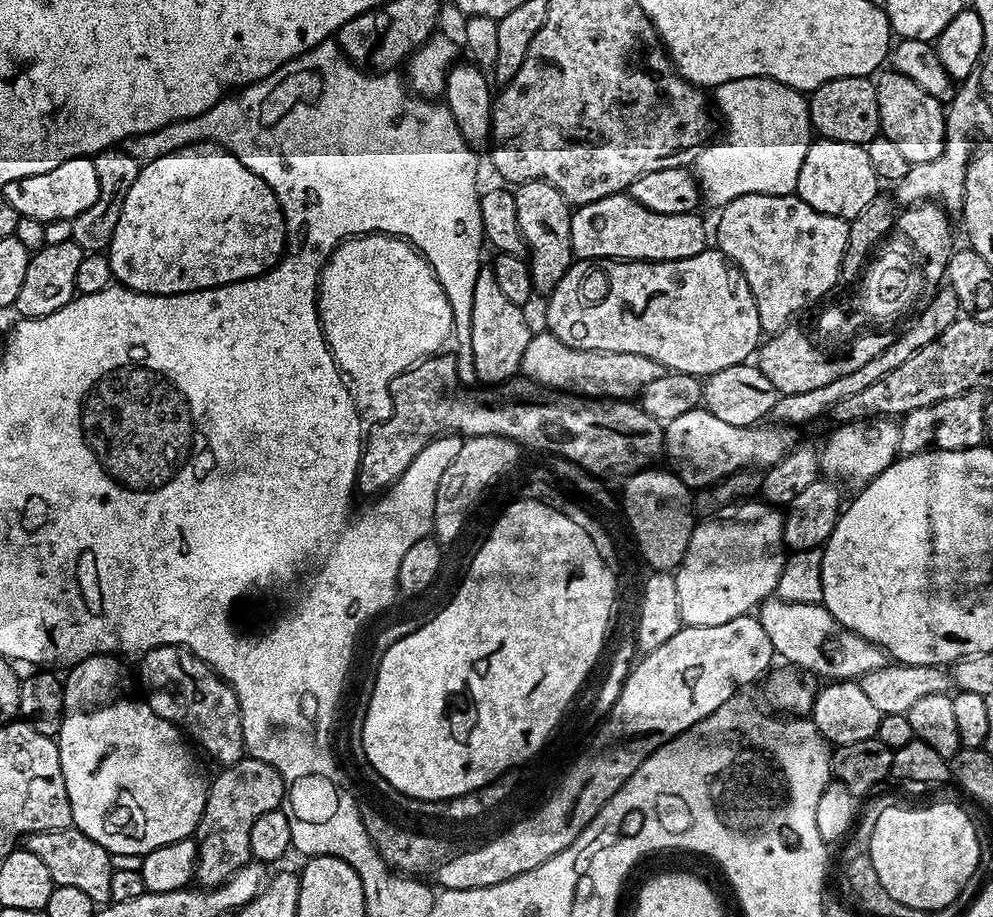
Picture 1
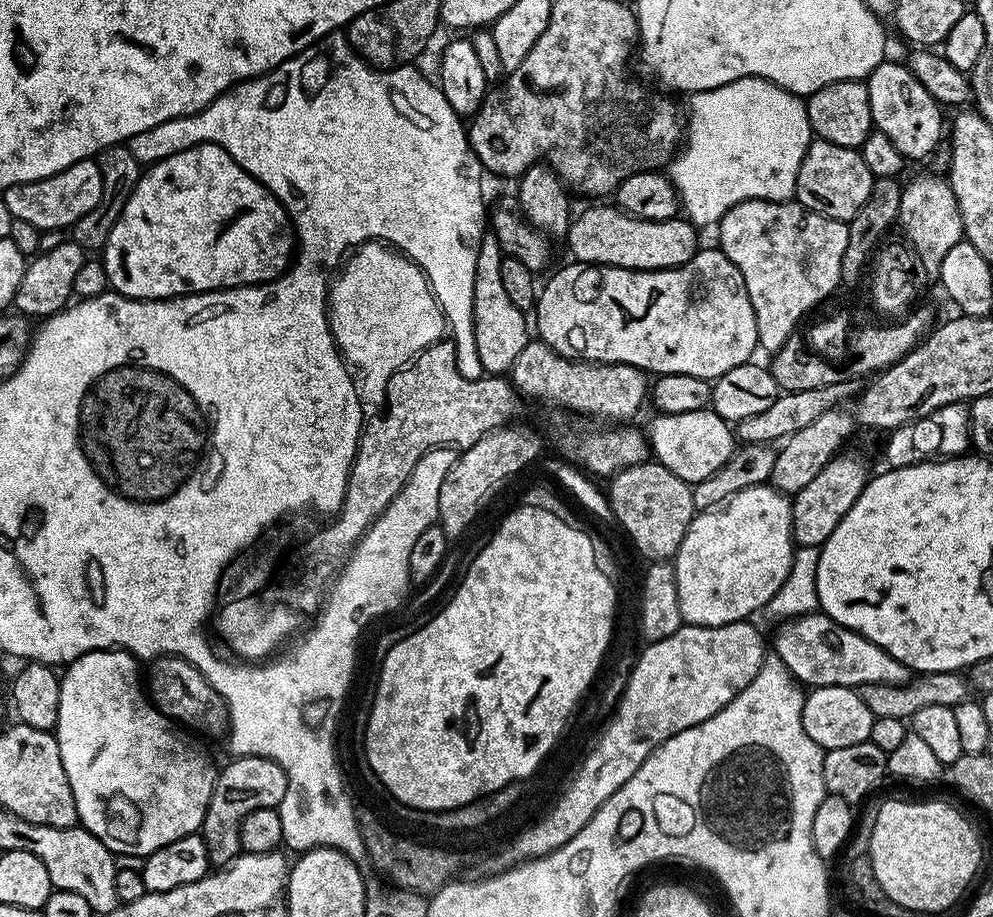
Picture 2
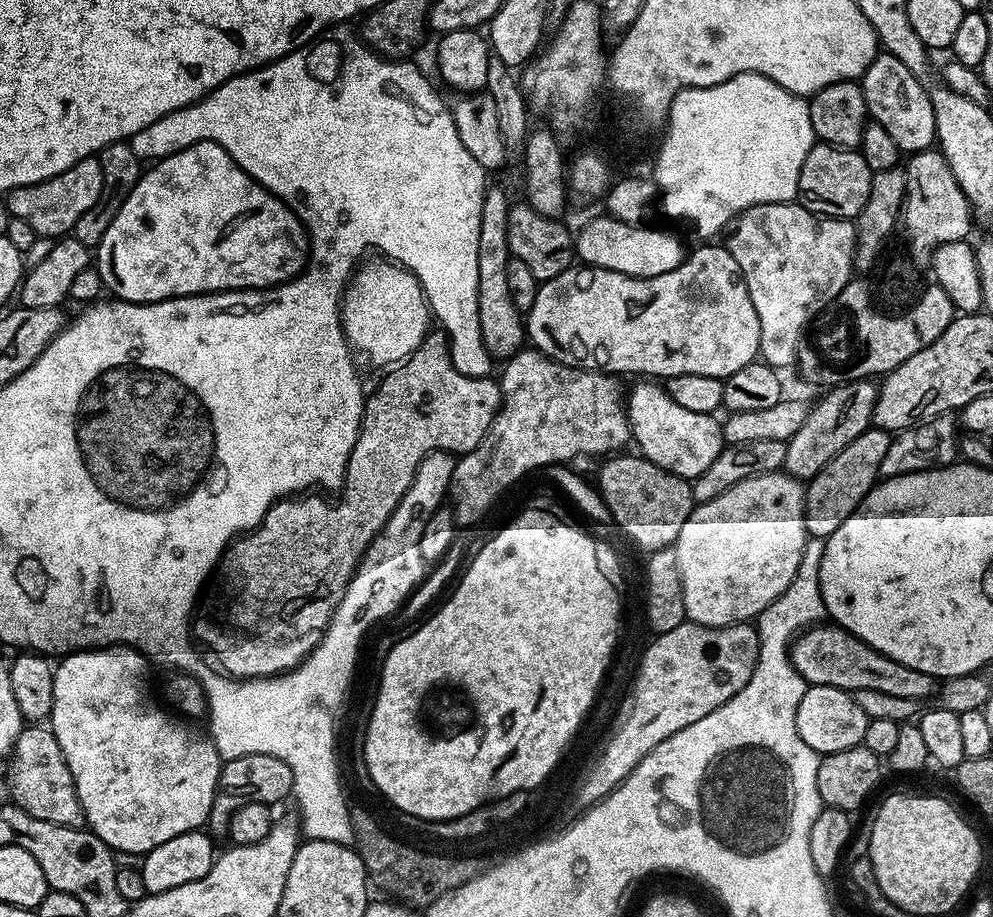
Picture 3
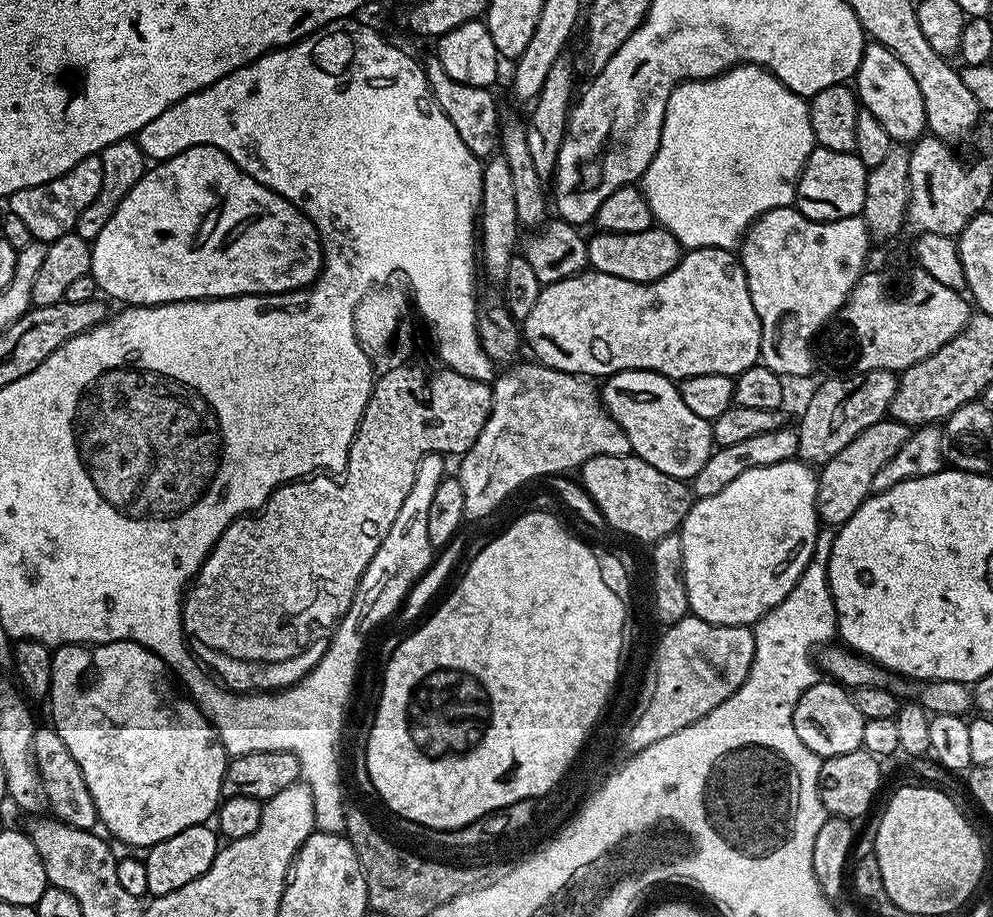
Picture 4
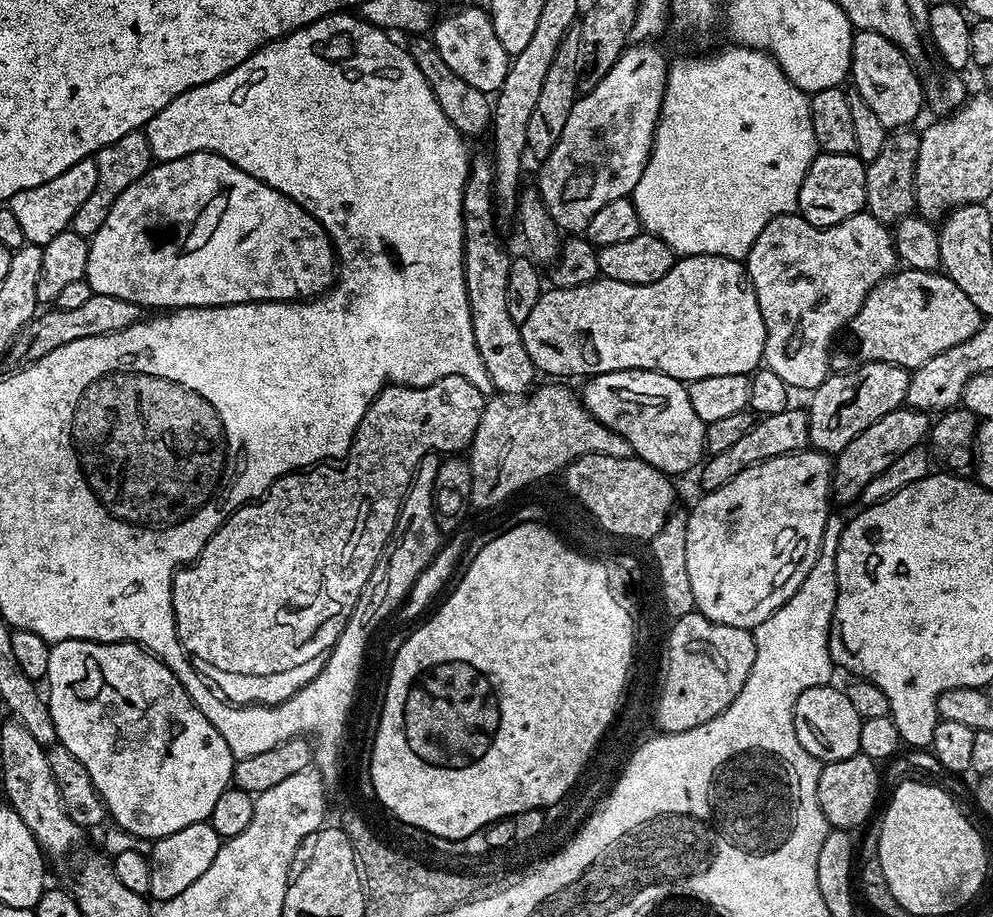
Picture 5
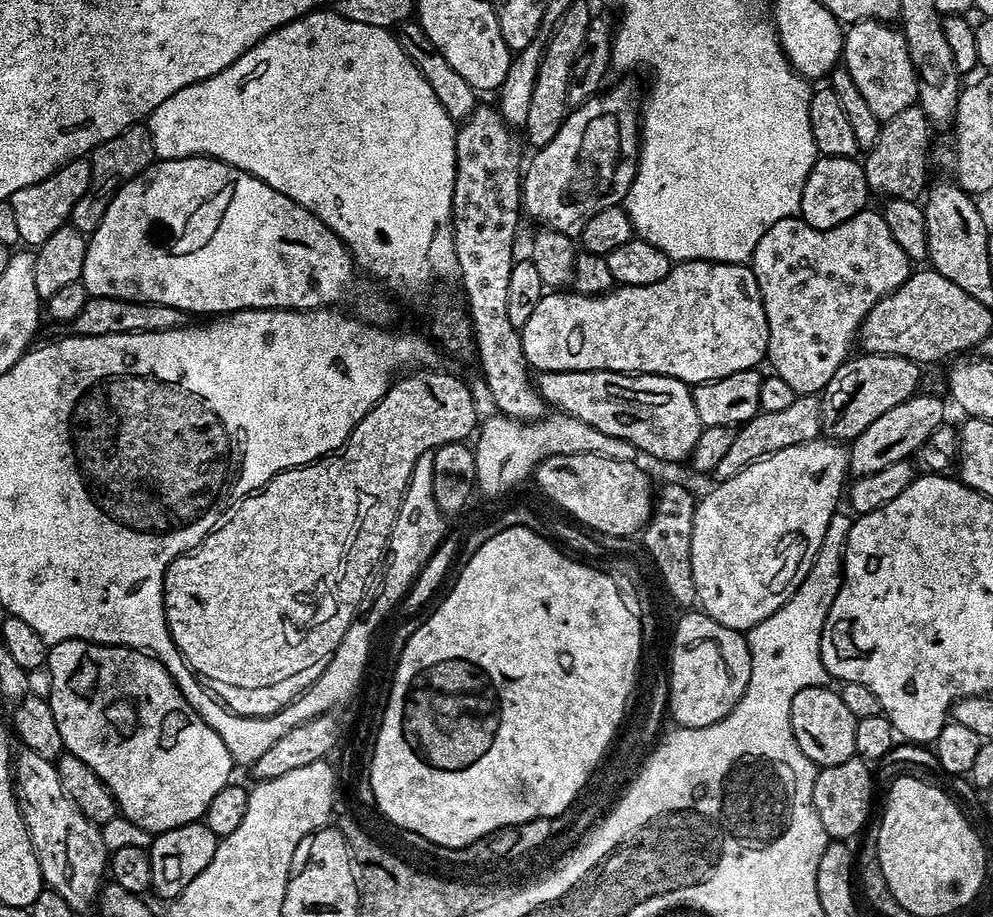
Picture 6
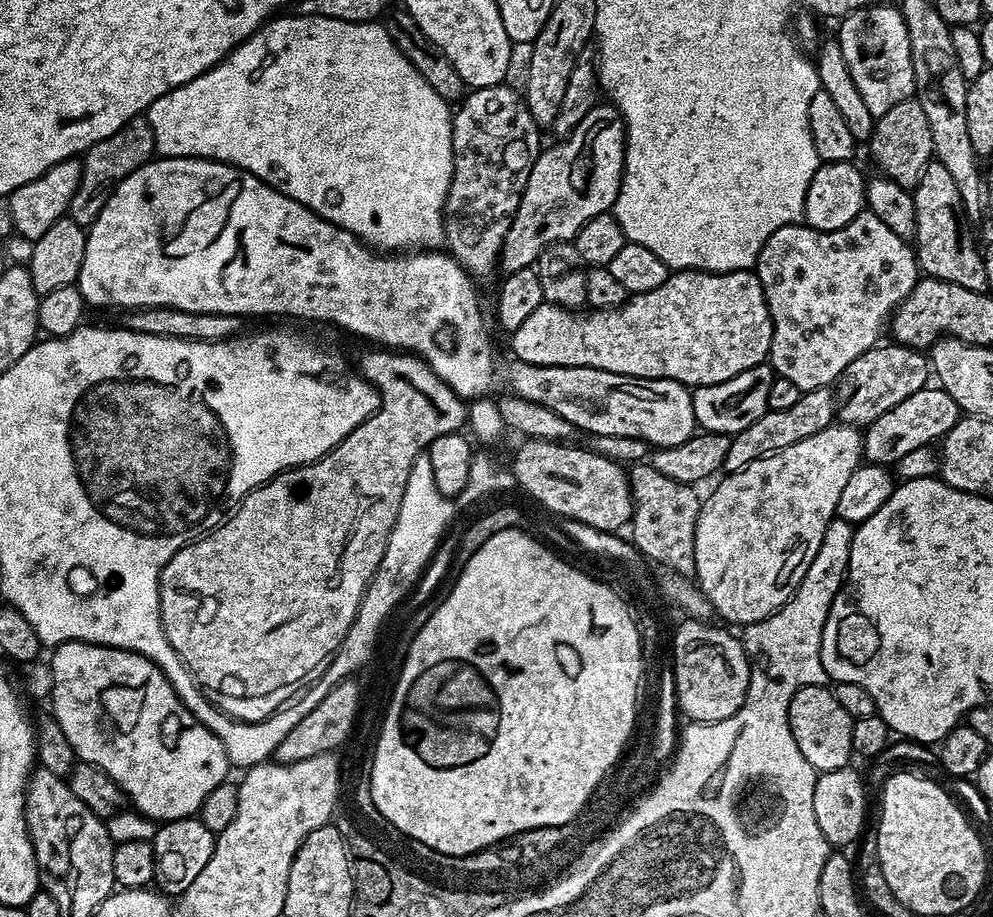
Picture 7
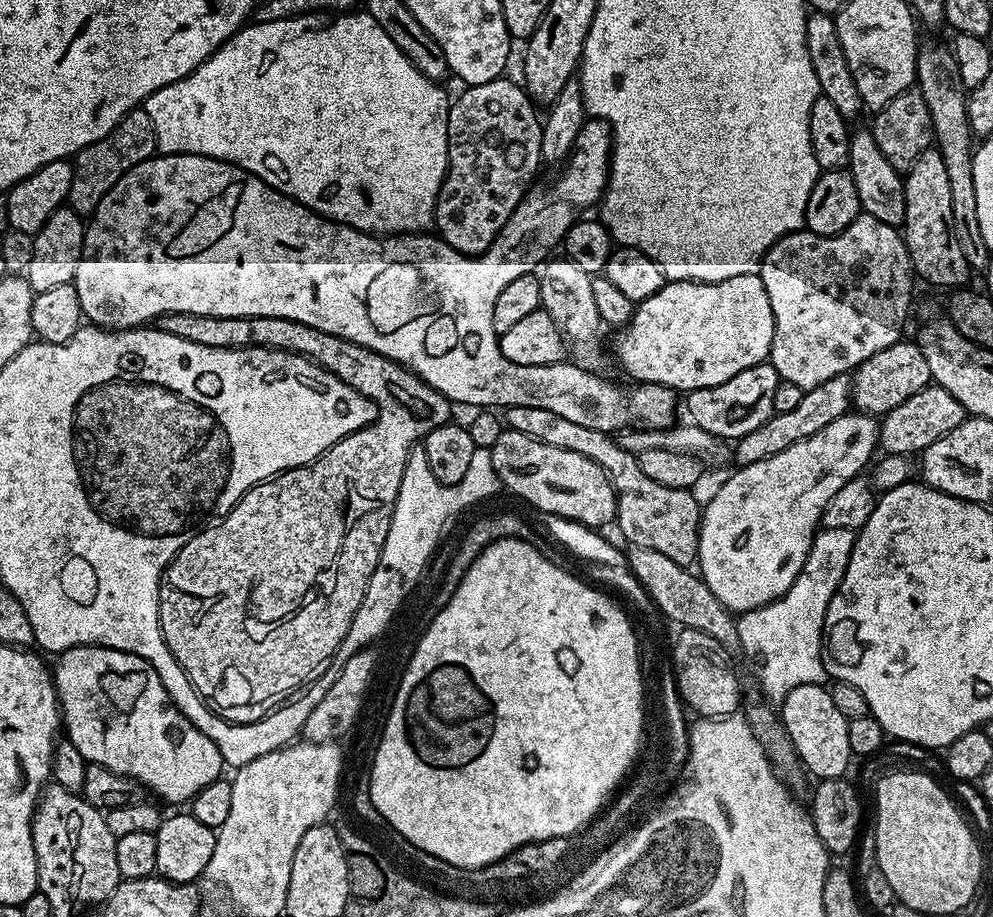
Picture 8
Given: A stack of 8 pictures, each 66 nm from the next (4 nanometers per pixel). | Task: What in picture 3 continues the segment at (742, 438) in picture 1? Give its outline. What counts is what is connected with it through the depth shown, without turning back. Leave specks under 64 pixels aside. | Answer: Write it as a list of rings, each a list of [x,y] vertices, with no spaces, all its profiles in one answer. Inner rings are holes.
[[[636,382],[626,392],[628,424],[632,427],[632,440],[637,444],[639,455],[645,456],[662,470],[680,476],[689,482],[695,480],[702,470],[707,470],[710,462],[718,458],[725,448],[724,429],[715,415],[694,414],[685,410],[670,398],[667,387],[656,382]]]

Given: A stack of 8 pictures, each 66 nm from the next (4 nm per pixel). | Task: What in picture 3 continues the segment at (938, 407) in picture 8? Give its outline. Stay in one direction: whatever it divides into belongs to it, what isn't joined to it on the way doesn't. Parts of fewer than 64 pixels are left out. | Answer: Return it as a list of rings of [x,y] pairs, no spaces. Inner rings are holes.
[[[875,426],[868,427],[850,446],[846,446],[818,474],[814,479],[807,481],[804,493],[804,517],[809,537],[827,538],[854,514],[857,508],[864,503],[870,489],[876,487],[881,479],[880,467],[882,458],[886,458],[886,450],[890,450],[893,433]]]

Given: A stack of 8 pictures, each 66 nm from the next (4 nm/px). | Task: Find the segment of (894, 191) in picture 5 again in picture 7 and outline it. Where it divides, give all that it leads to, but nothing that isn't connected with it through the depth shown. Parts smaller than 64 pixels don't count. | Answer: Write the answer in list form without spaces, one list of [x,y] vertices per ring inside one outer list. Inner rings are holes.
[[[916,98],[898,102],[886,114],[876,117],[876,125],[870,141],[872,160],[877,164],[879,175],[893,180],[903,188],[915,189],[926,166],[933,159],[934,141],[931,138],[929,119]]]

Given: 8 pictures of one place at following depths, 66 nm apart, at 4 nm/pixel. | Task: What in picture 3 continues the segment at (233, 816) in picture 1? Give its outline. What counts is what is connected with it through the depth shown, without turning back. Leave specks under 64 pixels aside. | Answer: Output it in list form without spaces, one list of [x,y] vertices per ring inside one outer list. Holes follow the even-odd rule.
[[[270,754],[233,756],[223,761],[220,781],[216,787],[216,797],[208,815],[207,827],[213,833],[227,833],[230,818],[242,806],[246,806],[250,802],[262,802],[269,806],[276,806],[279,800],[289,799],[291,796],[290,766],[286,766],[286,762],[282,762],[282,758],[274,758]]]

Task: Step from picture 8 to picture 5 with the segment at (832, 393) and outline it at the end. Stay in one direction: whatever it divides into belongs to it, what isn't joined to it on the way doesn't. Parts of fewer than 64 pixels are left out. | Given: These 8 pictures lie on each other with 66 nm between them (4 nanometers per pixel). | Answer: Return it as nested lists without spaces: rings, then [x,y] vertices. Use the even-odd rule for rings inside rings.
[[[789,406],[783,408],[778,414],[760,416],[750,430],[750,434],[745,434],[737,444],[722,450],[722,454],[709,455],[699,465],[701,489],[704,492],[713,492],[722,486],[726,486],[726,482],[730,482],[730,478],[738,478],[738,474],[742,474],[742,470],[754,466],[758,462],[778,458],[782,454],[805,451],[809,447],[809,434],[808,413],[803,407]]]

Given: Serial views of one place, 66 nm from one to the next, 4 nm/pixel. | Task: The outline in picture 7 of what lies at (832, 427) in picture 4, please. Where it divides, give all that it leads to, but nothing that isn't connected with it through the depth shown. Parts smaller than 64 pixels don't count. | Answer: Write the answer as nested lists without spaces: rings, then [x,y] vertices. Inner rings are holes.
[[[887,343],[884,346],[877,344],[866,354],[860,355],[839,376],[834,385],[837,399],[836,418],[839,423],[863,430],[887,410],[892,410],[899,402],[927,387],[930,380],[930,362],[927,355],[903,344]]]

